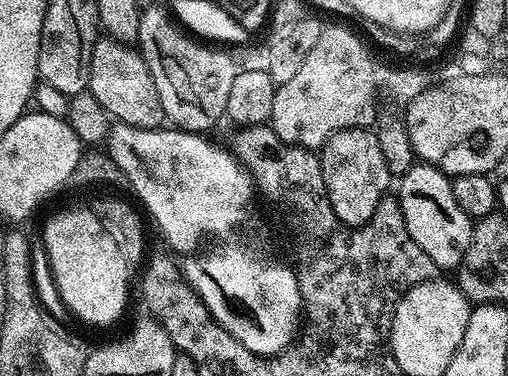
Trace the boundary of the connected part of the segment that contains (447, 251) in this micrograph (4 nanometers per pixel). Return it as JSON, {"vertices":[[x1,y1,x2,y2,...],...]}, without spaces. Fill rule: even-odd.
{"vertices":[[420,161,403,175,399,183,398,198,402,217,418,249,422,249,422,253,434,261,437,269,459,267,462,257,466,257,466,245,470,245,473,220,458,206,458,201,454,201,452,179,437,167]]}

